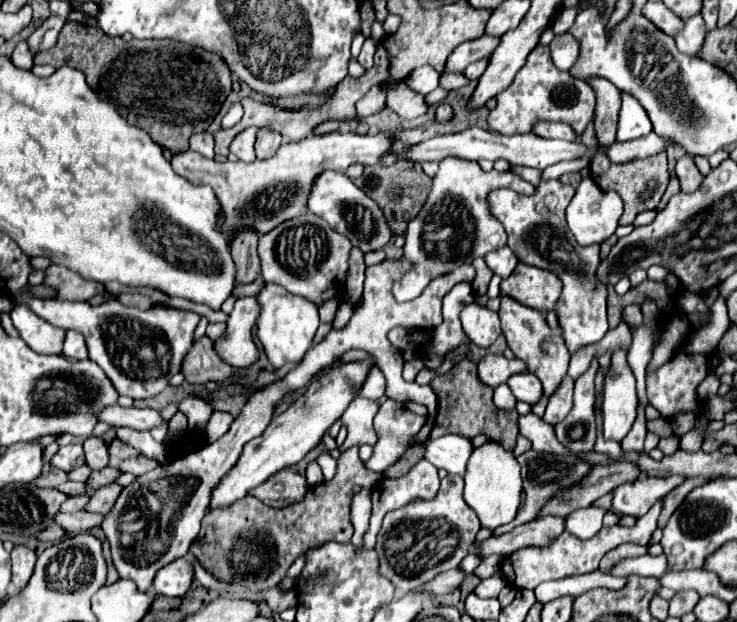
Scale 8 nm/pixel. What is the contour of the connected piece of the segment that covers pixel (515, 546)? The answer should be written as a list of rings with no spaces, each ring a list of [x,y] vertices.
[[[546,516],[546,518],[536,518],[528,524],[516,526],[512,532],[506,532],[502,536],[492,536],[482,542],[476,552],[486,558],[490,554],[502,554],[510,556],[512,552],[526,548],[526,546],[546,546],[552,544],[560,534],[564,532],[564,518],[556,516]]]

